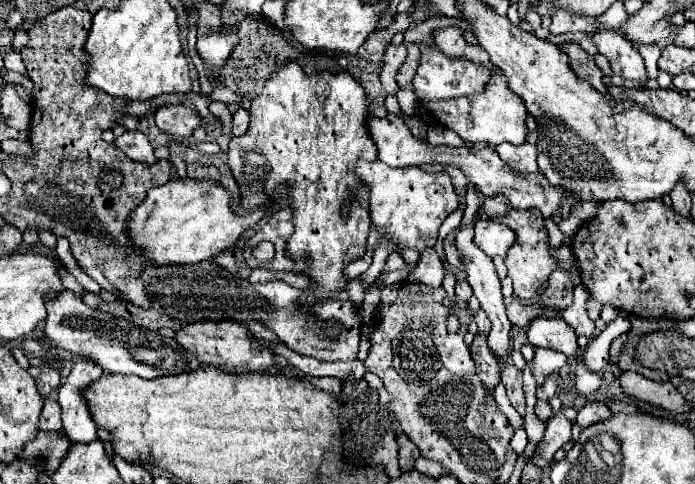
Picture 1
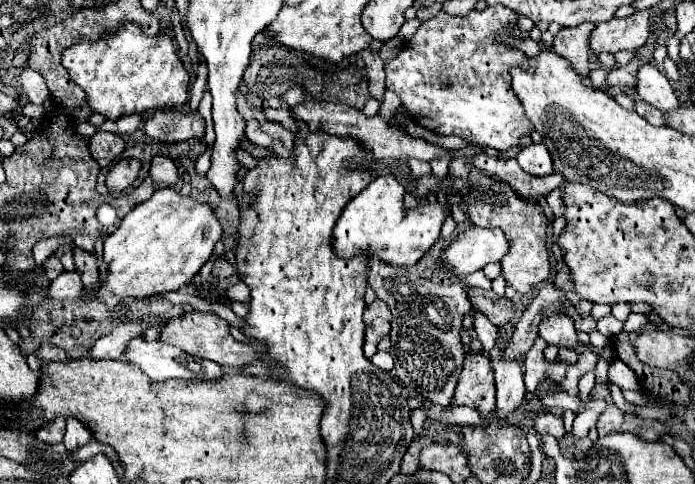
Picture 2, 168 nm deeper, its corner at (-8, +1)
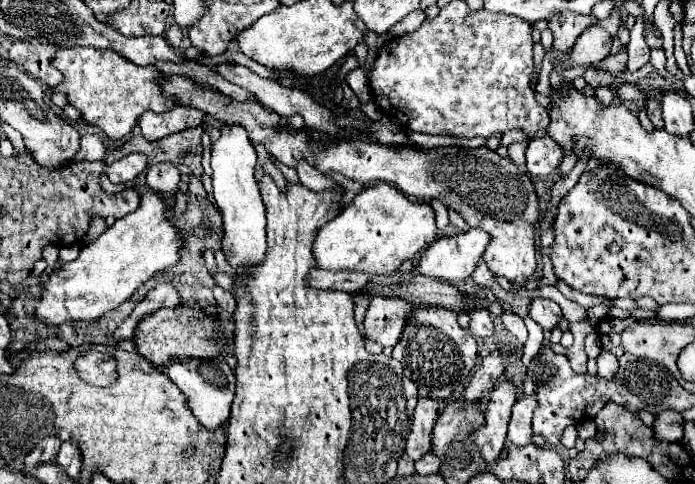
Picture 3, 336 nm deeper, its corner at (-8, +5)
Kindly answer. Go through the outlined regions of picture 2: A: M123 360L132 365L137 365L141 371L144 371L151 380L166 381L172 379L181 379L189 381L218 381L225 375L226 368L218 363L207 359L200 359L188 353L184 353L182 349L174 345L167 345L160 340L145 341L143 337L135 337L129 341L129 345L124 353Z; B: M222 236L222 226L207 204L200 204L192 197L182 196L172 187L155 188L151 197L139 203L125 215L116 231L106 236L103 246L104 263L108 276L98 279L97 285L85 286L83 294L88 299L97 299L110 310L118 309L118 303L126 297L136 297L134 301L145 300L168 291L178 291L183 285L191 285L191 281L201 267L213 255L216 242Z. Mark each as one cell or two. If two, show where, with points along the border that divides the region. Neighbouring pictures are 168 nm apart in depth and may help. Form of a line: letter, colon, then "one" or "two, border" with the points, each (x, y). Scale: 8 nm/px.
A: one
B: one

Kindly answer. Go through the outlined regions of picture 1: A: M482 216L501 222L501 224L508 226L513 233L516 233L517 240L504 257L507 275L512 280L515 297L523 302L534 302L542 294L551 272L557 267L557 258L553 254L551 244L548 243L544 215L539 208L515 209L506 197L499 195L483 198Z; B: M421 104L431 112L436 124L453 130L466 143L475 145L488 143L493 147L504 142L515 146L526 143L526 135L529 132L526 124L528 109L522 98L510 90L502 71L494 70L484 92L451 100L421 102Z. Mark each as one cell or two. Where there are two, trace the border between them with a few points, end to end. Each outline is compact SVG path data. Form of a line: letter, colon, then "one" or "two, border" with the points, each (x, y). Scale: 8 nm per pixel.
A: one
B: one

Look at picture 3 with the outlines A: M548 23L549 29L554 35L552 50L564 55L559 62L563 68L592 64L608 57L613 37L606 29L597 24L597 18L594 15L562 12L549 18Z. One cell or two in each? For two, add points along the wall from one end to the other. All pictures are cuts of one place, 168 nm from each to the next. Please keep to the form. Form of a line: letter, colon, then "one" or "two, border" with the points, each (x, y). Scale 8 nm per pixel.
A: two, border (596, 23), (594, 22), (581, 34), (571, 47), (571, 50), (564, 56)

